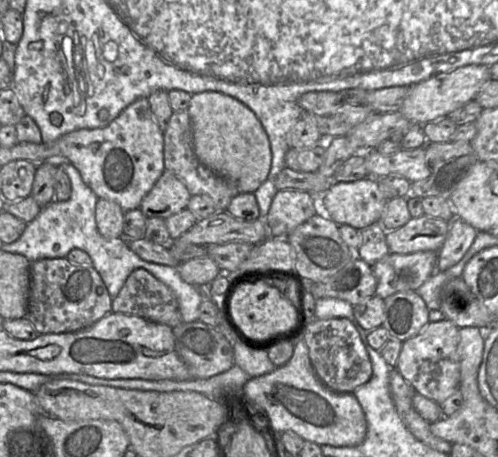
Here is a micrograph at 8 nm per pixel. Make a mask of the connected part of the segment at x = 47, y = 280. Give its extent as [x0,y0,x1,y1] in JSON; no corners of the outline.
[26,258,113,335]

